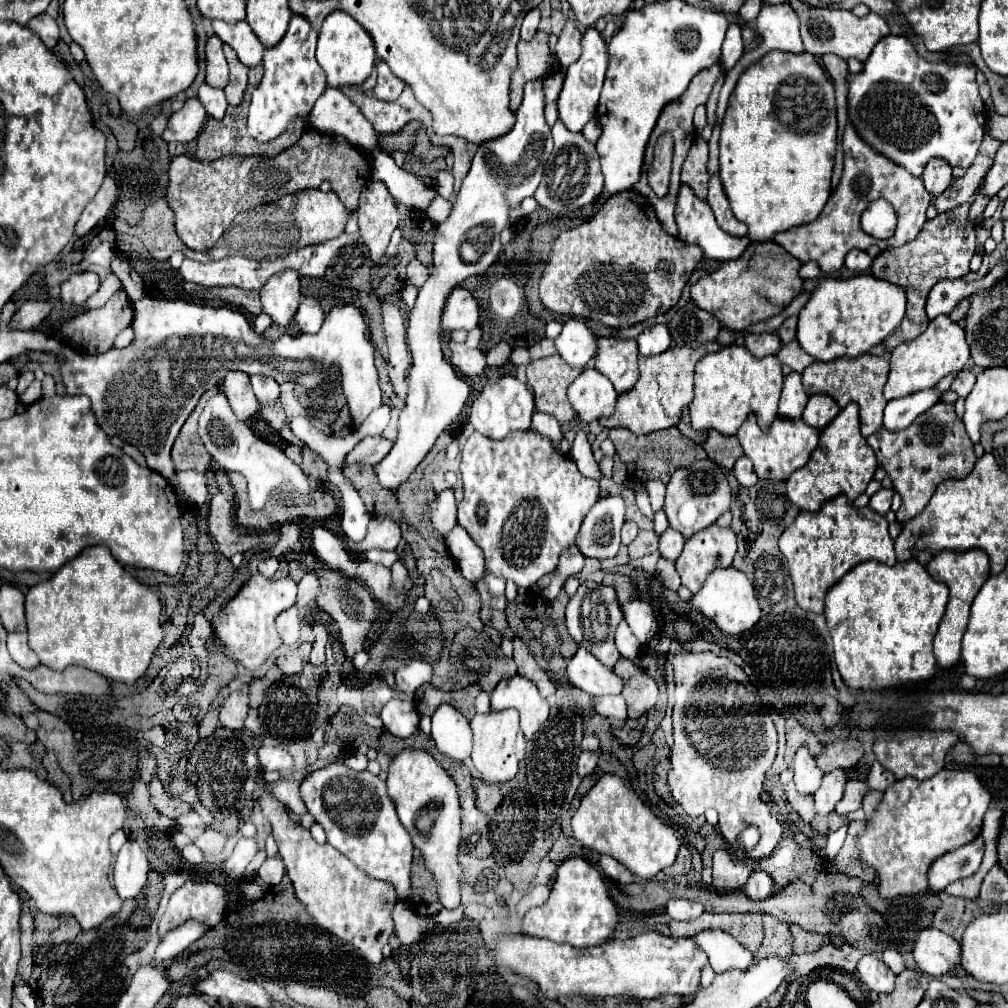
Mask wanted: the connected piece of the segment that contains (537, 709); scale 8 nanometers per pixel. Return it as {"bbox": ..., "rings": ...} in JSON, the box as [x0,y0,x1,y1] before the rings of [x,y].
{"bbox":[491,675,549,739],"rings":[[[521,675],[503,679],[495,687],[495,691],[491,693],[491,709],[493,711],[517,709],[521,715],[521,731],[525,739],[531,739],[549,717],[547,699],[539,695],[531,679]]]}

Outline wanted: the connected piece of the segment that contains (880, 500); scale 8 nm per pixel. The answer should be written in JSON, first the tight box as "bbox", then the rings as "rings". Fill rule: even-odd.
{"bbox":[869,487,895,515],"rings":[[[891,487],[891,489],[879,489],[879,491],[871,497],[869,507],[871,507],[873,511],[877,511],[879,515],[887,515],[887,511],[891,509],[891,499],[893,499],[893,495],[895,495],[895,489],[893,489],[893,487]]]}

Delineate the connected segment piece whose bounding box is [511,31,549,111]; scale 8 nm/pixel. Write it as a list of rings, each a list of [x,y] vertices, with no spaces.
[[[537,31],[531,41],[517,43],[517,69],[511,75],[511,111],[517,111],[523,99],[523,85],[531,79],[545,77],[549,67],[547,33]]]

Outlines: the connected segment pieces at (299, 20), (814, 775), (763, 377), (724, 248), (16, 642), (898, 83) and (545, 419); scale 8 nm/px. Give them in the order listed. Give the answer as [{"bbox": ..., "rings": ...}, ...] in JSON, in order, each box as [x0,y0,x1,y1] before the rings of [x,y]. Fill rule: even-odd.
[{"bbox":[247,15,327,143],"rings":[[[293,15],[281,43],[265,49],[263,55],[265,75],[259,87],[251,95],[249,117],[247,117],[249,133],[257,141],[261,143],[273,141],[277,135],[281,135],[287,129],[287,123],[291,123],[295,117],[309,115],[311,107],[325,91],[327,79],[315,59],[315,43],[317,43],[317,29],[313,29],[305,17]]]},{"bbox":[793,747,823,795],"rings":[[[801,747],[797,751],[797,755],[793,759],[793,771],[795,771],[795,785],[797,785],[799,793],[813,795],[819,789],[823,773],[815,765],[815,757],[807,751],[807,747]]]},{"bbox":[689,345,783,435],"rings":[[[729,345],[717,353],[707,353],[695,369],[695,397],[689,405],[693,429],[715,429],[723,435],[735,435],[749,415],[757,415],[759,427],[767,431],[777,417],[783,373],[775,355],[757,359],[741,345]]]},{"bbox":[675,185,751,261],"rings":[[[681,185],[681,189],[679,189],[675,219],[677,219],[677,227],[679,227],[679,237],[689,245],[699,245],[703,249],[705,257],[709,257],[709,259],[717,259],[717,261],[737,259],[737,257],[741,257],[741,253],[751,243],[747,237],[731,237],[729,233],[719,229],[711,207],[705,201],[697,199],[687,185]]]},{"bbox":[7,633,39,669],"rings":[[[9,633],[7,649],[11,657],[15,659],[15,663],[21,665],[23,669],[39,667],[39,657],[27,645],[27,633]]]},{"bbox":[849,35,985,177],"rings":[[[887,35],[877,43],[871,51],[865,67],[859,75],[849,75],[849,121],[855,125],[859,135],[875,147],[879,153],[887,155],[895,163],[903,165],[909,173],[919,177],[929,159],[941,157],[951,167],[967,169],[985,135],[985,121],[983,115],[983,99],[979,97],[977,83],[975,83],[975,67],[941,61],[929,63],[917,55],[915,47],[911,47],[905,35]]]},{"bbox":[531,413,563,449],"rings":[[[535,413],[535,415],[533,415],[531,429],[535,429],[535,431],[539,431],[539,433],[547,435],[547,437],[553,441],[555,449],[559,447],[561,439],[563,439],[561,429],[559,429],[559,421],[557,421],[555,417],[551,417],[551,415],[545,415],[545,413]]]}]

